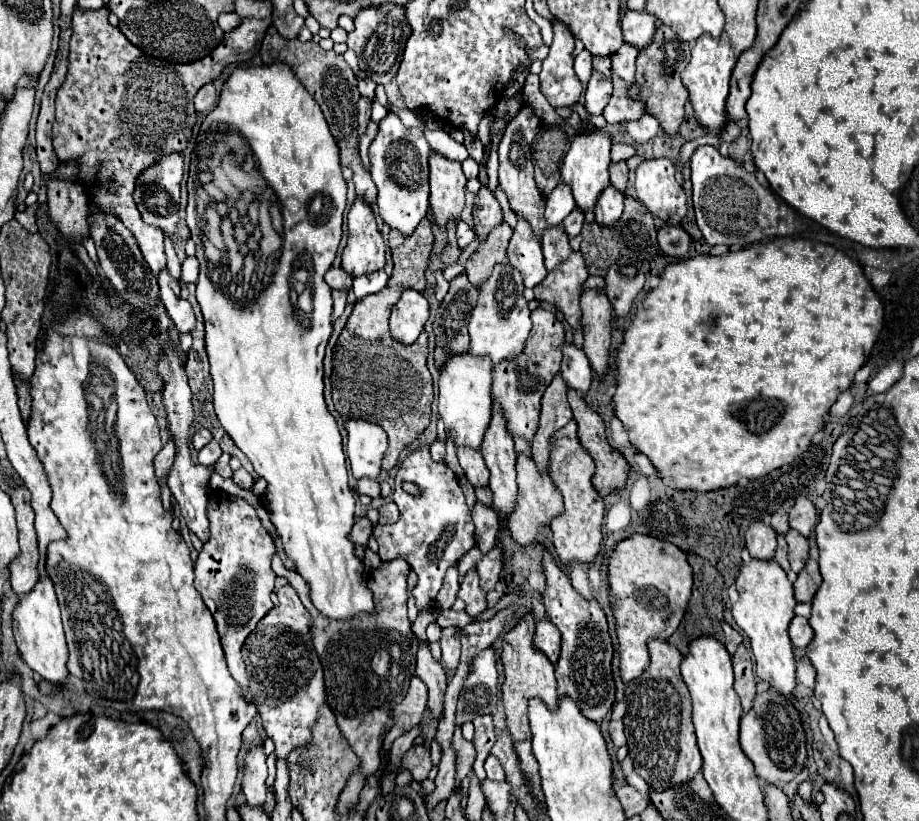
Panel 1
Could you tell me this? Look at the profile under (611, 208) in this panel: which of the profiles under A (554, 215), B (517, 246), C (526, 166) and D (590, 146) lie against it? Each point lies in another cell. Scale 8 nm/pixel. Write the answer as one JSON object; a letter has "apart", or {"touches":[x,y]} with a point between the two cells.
{"A":"apart","B":"apart","C":"apart","D":{"touches":[599,197]}}

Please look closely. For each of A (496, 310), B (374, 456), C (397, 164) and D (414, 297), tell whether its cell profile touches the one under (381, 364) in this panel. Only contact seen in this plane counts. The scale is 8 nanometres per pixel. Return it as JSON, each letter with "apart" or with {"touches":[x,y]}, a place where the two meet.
{"A":"apart","B":{"touches":[379,425]},"C":{"touches":[413,230]},"D":{"touches":[391,312]}}

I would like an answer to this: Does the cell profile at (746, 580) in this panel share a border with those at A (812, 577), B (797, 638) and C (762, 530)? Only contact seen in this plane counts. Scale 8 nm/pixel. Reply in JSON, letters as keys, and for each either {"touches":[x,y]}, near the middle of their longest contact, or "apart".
{"A":{"touches":[794,594]},"B":{"touches":[789,634]},"C":{"touches":[763,560]}}

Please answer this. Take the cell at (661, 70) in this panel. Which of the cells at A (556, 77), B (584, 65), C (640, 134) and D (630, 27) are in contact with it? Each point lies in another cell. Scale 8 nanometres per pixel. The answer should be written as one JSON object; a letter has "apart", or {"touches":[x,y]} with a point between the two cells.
{"A":"apart","B":"apart","C":{"touches":[655,118]},"D":{"touches":[651,41]}}

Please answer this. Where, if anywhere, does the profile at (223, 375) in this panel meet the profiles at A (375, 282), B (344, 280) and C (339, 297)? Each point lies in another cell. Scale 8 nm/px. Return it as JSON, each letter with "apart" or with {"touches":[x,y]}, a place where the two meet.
{"A":"apart","B":{"touches":[325,280]},"C":{"touches":[332,306]}}

